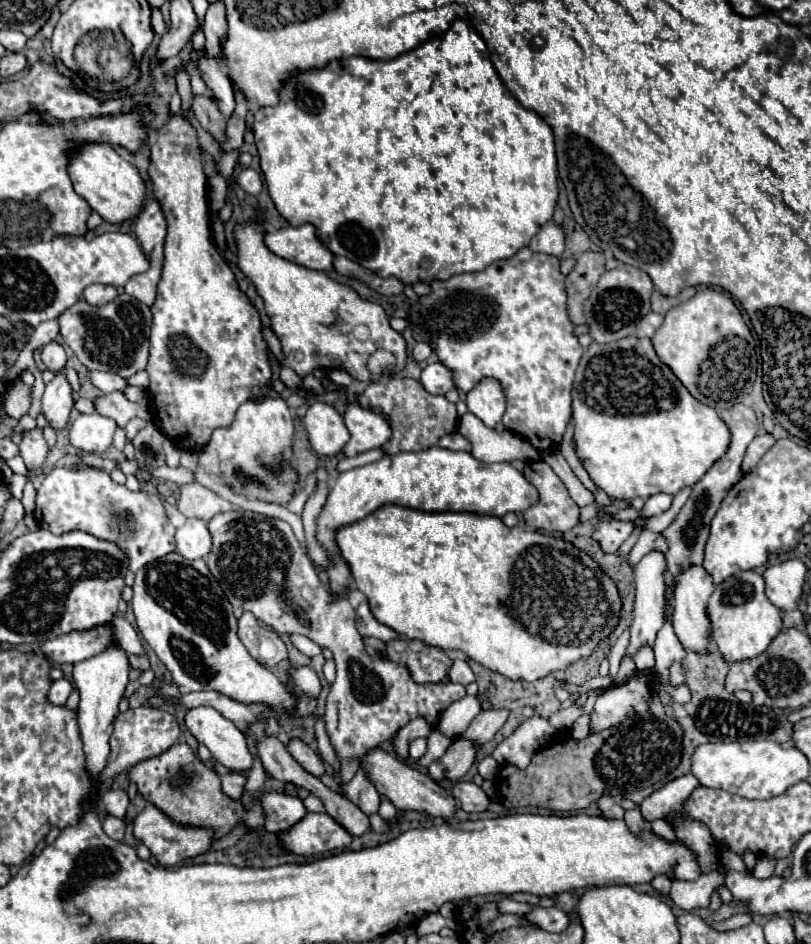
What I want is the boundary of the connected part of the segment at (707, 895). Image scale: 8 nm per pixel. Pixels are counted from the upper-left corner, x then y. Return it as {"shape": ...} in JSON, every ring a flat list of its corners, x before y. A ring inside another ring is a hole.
{"shape":[[719,867,713,873,701,875,697,881,673,881,673,885,671,885,673,903,685,911,709,907,711,895,723,883,725,873,727,871,723,867]]}

